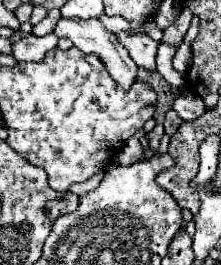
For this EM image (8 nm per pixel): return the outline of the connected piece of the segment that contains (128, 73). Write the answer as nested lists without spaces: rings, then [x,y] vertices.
[[[60,18],[54,26],[54,34],[58,38],[68,38],[76,48],[86,54],[98,54],[106,64],[110,76],[128,90],[136,80],[138,66],[130,58],[128,50],[116,40],[112,32],[108,32],[96,18],[80,20],[80,18]]]

